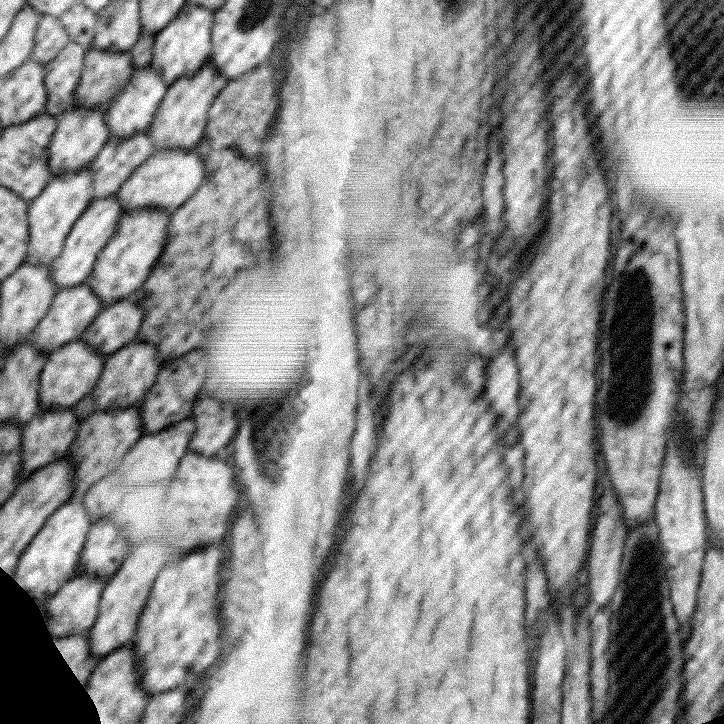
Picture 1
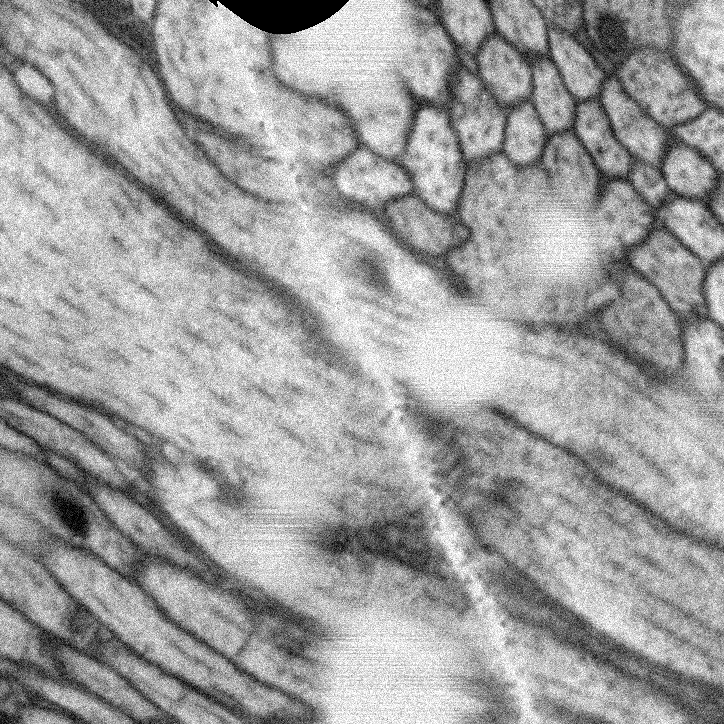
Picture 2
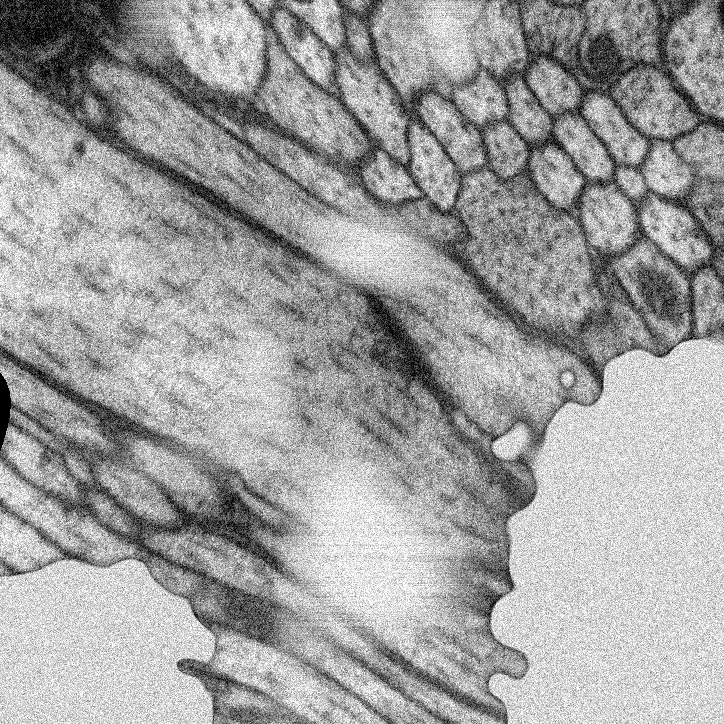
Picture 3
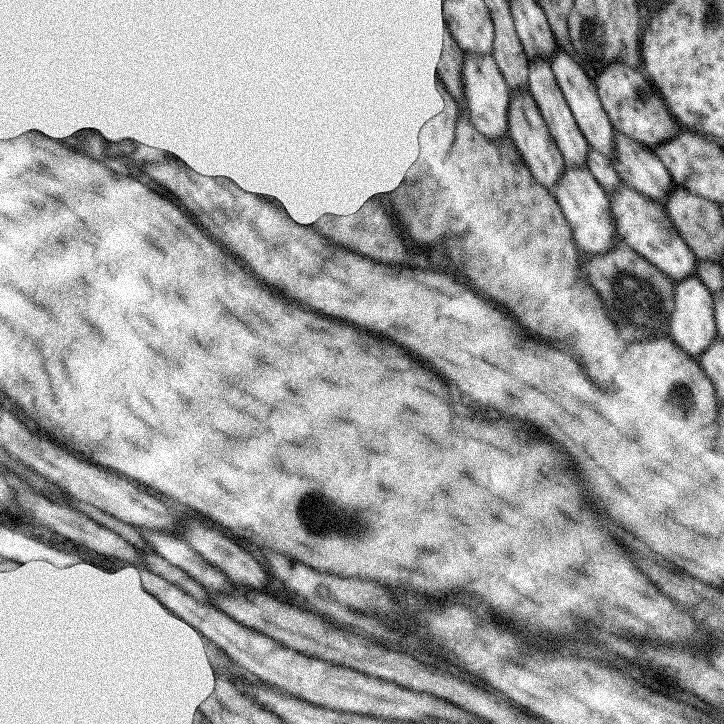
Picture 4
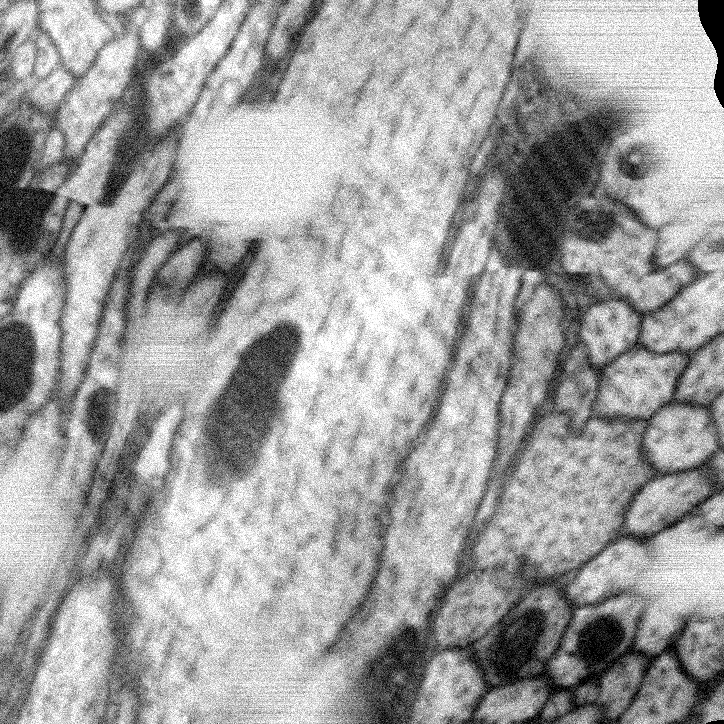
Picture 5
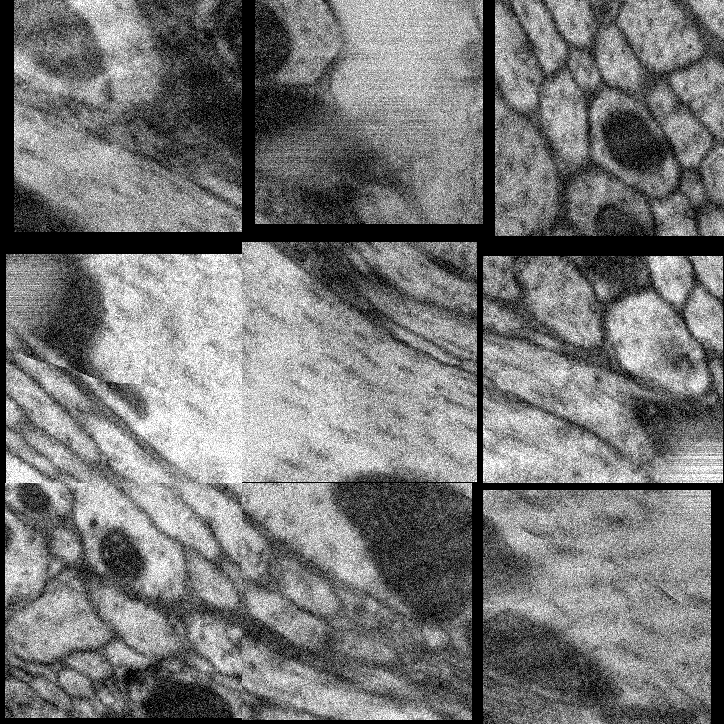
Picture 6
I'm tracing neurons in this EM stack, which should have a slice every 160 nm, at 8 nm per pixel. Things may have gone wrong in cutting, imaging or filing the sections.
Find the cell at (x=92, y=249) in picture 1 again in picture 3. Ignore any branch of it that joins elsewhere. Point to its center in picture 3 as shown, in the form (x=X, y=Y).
(x=570, y=130)

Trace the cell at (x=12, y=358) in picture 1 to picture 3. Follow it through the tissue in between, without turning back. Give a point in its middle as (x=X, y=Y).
(x=501, y=46)

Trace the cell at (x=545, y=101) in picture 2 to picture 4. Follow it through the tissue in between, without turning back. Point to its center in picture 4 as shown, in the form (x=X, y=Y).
(x=512, y=59)

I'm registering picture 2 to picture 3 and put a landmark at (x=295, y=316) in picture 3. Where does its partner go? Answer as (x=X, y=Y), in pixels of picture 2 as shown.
(x=249, y=323)

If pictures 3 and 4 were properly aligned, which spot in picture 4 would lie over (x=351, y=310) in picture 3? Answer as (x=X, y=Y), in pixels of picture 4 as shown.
(x=320, y=343)

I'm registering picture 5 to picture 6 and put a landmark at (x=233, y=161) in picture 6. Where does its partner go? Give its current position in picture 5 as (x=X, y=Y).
(x=500, y=195)

